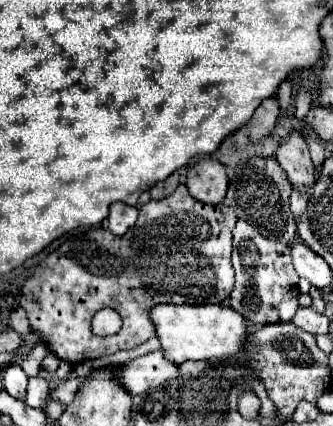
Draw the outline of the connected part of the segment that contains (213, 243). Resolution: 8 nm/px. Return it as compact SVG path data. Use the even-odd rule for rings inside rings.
M180 185L172 195L160 201L148 201L138 215L138 221L126 235L114 237L108 229L92 229L84 237L64 241L38 267L22 287L20 307L28 313L32 331L42 333L46 347L62 361L78 365L88 359L112 355L122 349L134 349L154 337L154 325L148 311L160 303L208 305L224 303L234 287L234 269L230 263L232 229L236 223L234 209L228 205L204 205L190 197L186 185ZM112 307L122 317L122 329L112 337L96 337L90 331L90 321L96 311Z

